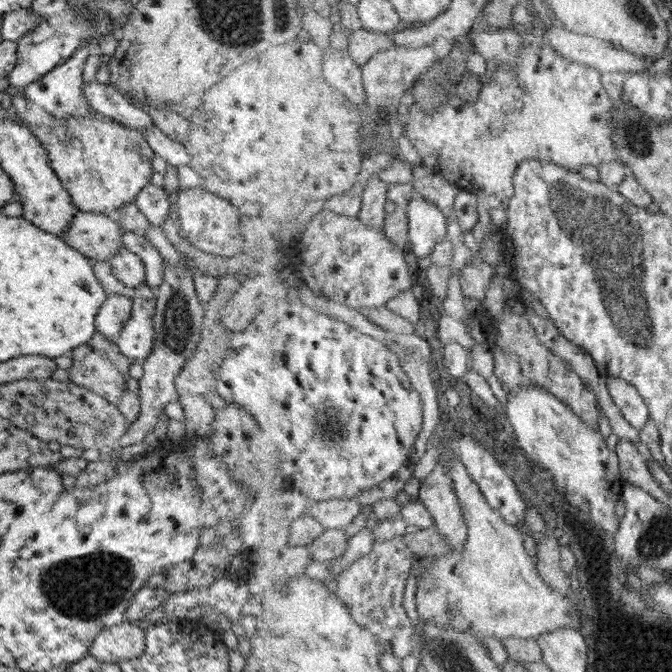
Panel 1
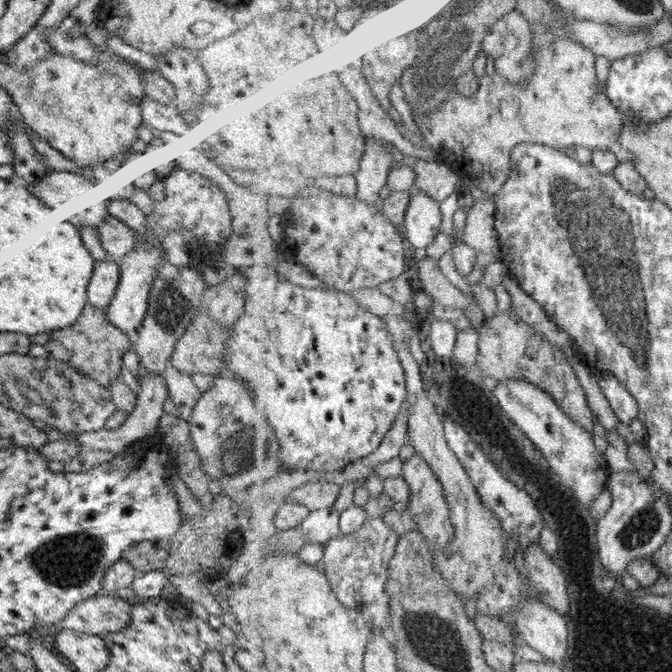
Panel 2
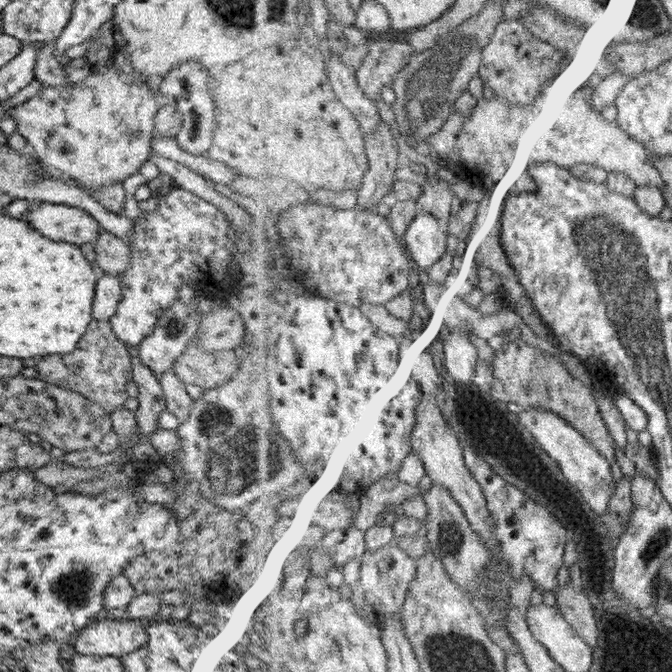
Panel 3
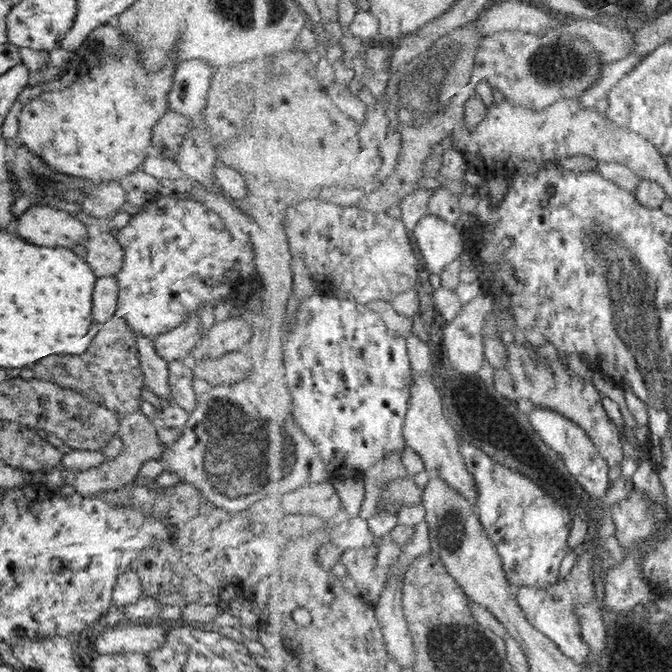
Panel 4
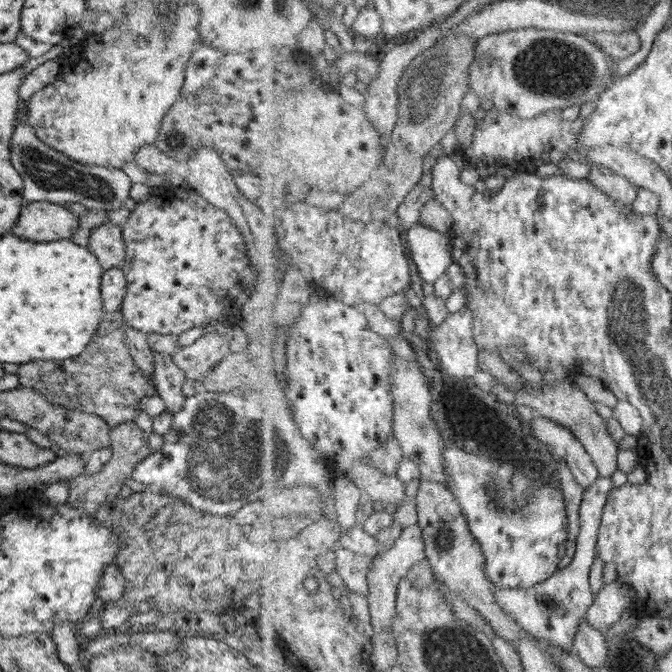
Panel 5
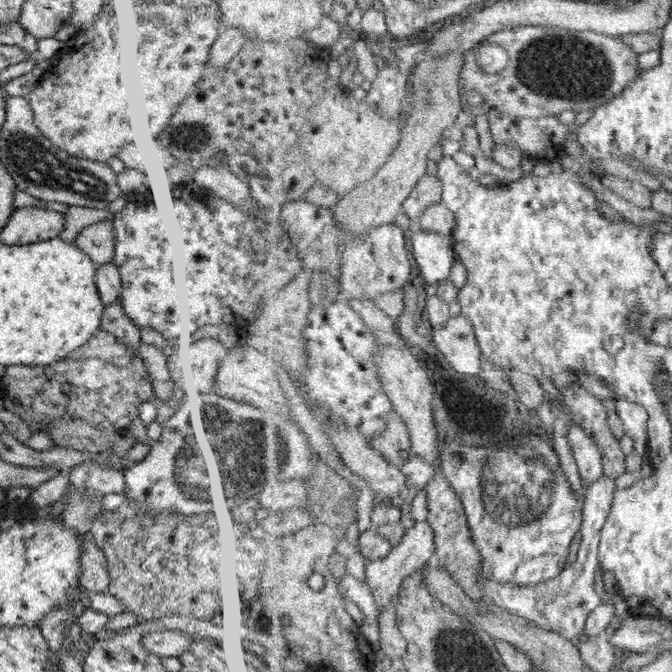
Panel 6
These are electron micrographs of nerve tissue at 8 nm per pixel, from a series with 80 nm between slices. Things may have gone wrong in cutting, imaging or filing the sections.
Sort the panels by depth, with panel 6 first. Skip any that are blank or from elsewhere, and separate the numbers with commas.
6, 5, 4, 3, 2, 1

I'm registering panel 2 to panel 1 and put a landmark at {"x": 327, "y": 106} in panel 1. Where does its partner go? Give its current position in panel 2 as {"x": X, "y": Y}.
{"x": 325, "y": 88}

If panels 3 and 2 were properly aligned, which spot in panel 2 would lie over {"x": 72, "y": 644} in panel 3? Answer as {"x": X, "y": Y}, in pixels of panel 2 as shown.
{"x": 61, "y": 620}

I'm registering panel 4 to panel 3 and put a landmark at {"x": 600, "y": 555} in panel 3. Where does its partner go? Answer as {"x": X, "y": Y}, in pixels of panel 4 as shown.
{"x": 602, "y": 548}

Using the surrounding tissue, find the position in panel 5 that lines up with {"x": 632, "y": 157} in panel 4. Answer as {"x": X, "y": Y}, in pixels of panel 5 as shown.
{"x": 625, "y": 161}

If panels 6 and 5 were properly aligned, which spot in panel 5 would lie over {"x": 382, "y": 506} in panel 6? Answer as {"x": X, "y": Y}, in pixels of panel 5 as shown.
{"x": 375, "y": 507}

